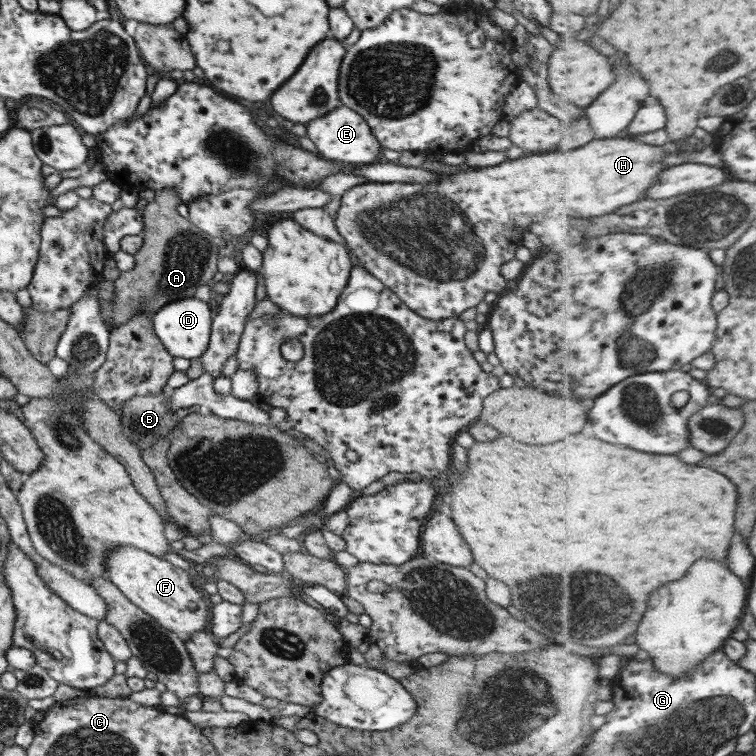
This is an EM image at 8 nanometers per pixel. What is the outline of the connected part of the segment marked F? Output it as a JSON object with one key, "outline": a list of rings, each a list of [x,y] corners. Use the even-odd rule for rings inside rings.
{"outline":[[[118,547],[105,558],[105,567],[110,582],[121,590],[130,602],[141,608],[146,615],[170,632],[186,640],[195,632],[204,630],[211,620],[208,595],[198,587],[196,579],[180,567],[172,565],[162,557],[136,547]]]}

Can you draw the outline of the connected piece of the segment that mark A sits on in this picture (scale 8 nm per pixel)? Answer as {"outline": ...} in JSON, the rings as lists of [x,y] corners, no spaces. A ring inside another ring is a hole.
{"outline":[[[163,188],[155,191],[154,201],[149,202],[143,210],[144,238],[140,250],[134,254],[135,267],[126,273],[120,273],[120,277],[113,283],[117,297],[115,300],[100,300],[101,315],[108,328],[116,328],[124,324],[134,313],[142,311],[148,316],[153,316],[159,308],[169,302],[192,298],[196,290],[204,284],[210,284],[217,272],[217,258],[227,246],[218,237],[208,235],[201,228],[194,226],[187,218],[182,217],[176,210],[181,200],[175,188]]]}

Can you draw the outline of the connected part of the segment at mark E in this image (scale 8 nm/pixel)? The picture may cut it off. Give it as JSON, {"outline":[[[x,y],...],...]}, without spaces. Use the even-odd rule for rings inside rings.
{"outline":[[[346,106],[336,108],[330,114],[320,116],[318,120],[310,122],[307,137],[316,144],[318,152],[328,160],[338,160],[339,163],[348,162],[348,164],[357,166],[376,163],[382,159],[378,158],[378,156],[382,156],[380,144],[374,138],[374,134],[370,132],[366,120],[358,112],[354,112]]]}

